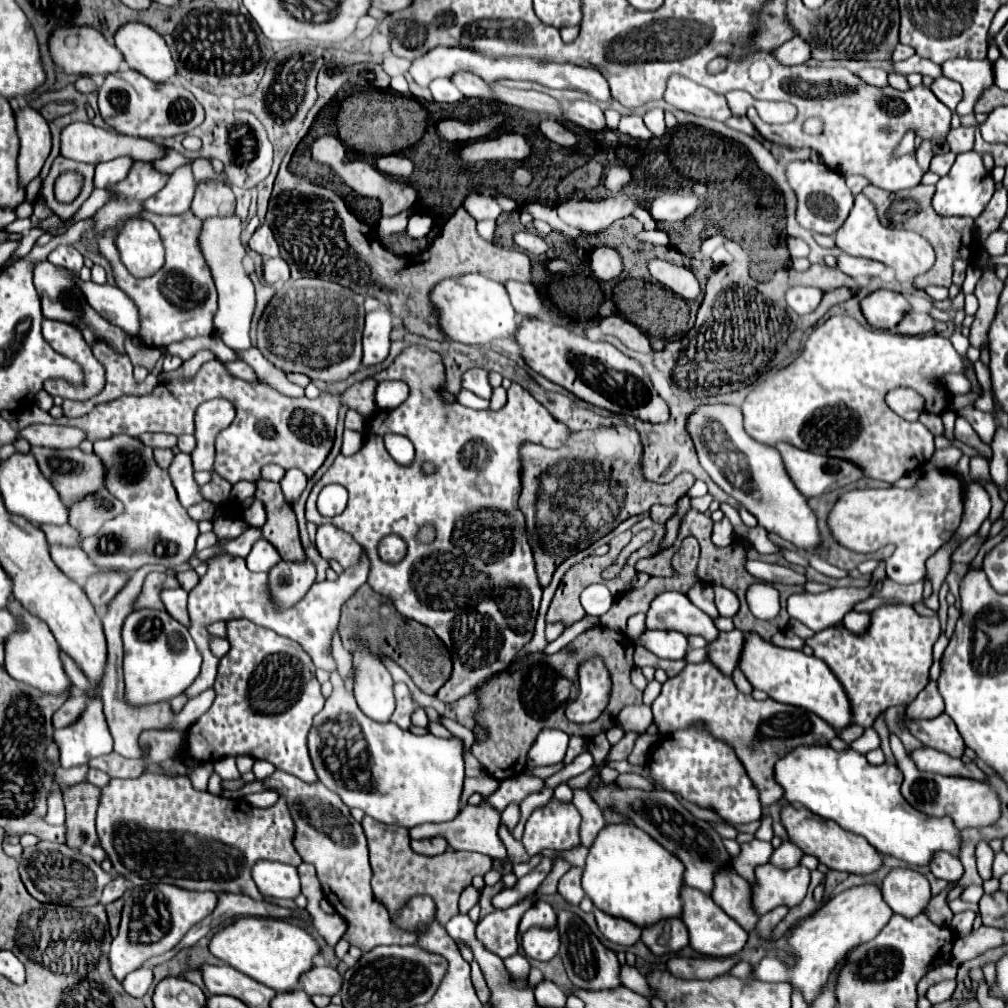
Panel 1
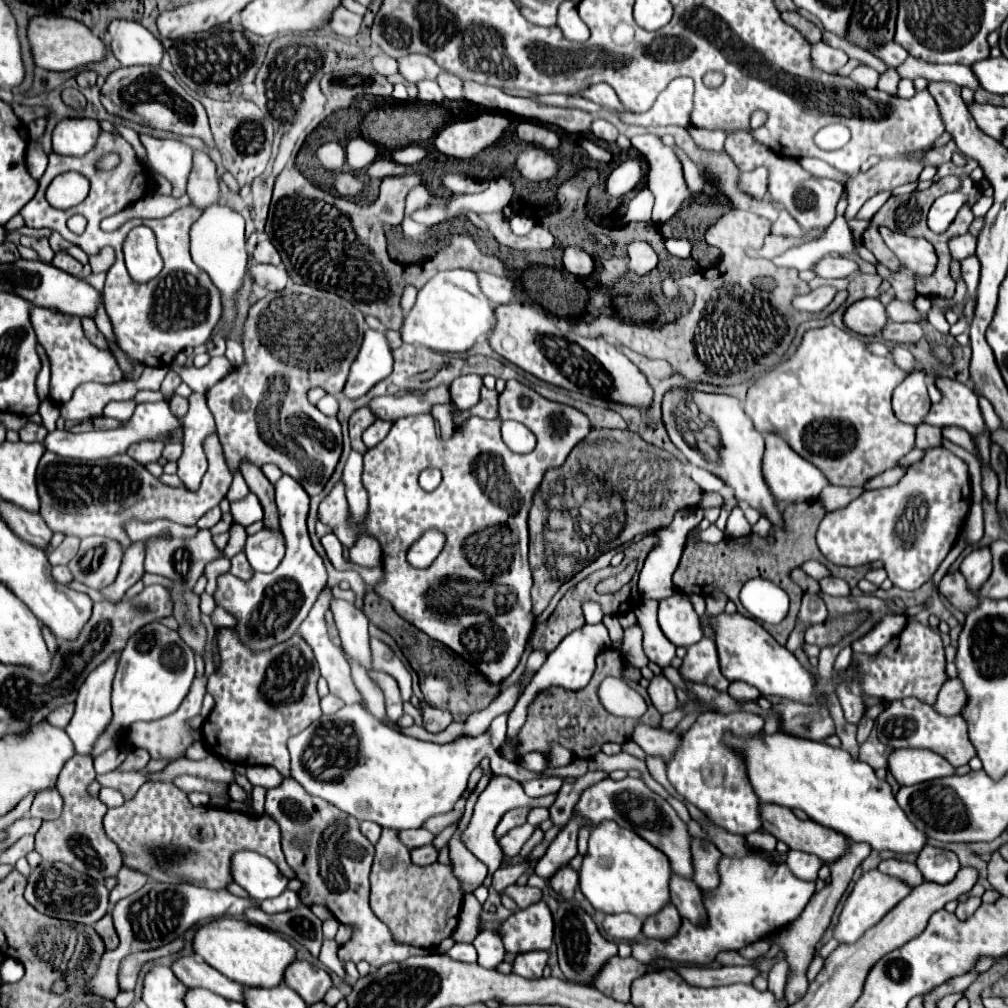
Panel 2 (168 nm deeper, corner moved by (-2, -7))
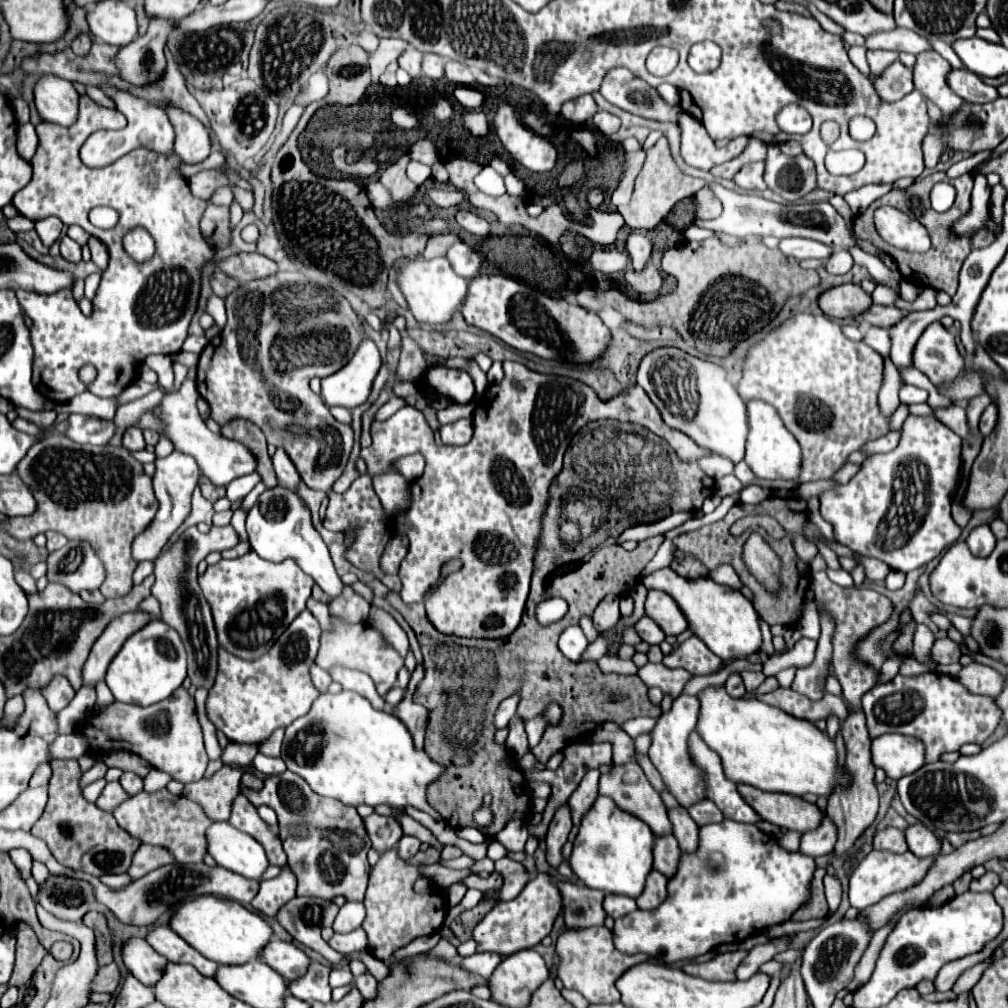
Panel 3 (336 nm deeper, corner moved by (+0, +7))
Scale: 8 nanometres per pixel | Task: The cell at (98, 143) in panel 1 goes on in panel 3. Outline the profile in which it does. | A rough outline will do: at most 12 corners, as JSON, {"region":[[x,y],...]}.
{"region":[[46,75],[34,87],[40,117],[60,127],[78,119],[80,95]]}

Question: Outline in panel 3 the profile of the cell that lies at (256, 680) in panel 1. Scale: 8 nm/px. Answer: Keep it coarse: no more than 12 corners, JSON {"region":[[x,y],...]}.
{"region":[[308,609],[268,653],[218,647],[206,711],[234,743],[262,743],[320,697]]}

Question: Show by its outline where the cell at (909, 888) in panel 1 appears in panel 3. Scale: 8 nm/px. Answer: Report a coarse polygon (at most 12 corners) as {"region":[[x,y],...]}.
{"region":[[888,829],[874,835],[874,849],[906,853],[902,831]]}

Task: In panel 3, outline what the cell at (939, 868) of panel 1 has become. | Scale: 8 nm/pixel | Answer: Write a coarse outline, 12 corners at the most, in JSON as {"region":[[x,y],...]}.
{"region":[[922,823],[906,829],[908,849],[916,857],[938,857],[942,847]]}

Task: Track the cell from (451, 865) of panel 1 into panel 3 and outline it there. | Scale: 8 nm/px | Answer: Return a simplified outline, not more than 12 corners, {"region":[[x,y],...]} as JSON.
{"region":[[392,847],[364,899],[370,951],[390,955],[444,925],[444,891],[416,893],[420,863]]}

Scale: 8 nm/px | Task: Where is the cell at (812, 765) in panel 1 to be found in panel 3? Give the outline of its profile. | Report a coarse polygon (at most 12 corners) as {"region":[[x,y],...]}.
{"region":[[724,687],[698,733],[736,783],[830,797],[852,783],[834,739]]}

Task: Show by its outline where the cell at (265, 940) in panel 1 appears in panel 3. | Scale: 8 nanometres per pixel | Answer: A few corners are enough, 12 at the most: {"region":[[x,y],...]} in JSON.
{"region":[[212,895],[170,927],[218,965],[258,959],[274,935],[258,913]]}

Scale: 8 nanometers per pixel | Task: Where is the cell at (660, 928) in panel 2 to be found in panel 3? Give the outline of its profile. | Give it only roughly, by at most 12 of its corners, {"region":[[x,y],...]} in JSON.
{"region":[[654,871],[642,897],[636,899],[642,911],[652,911],[668,897],[668,879]]}

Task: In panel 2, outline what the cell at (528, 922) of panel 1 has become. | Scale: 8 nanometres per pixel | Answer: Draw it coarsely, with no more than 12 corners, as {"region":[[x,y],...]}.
{"region":[[544,901],[498,929],[506,953],[548,951],[554,921]]}

